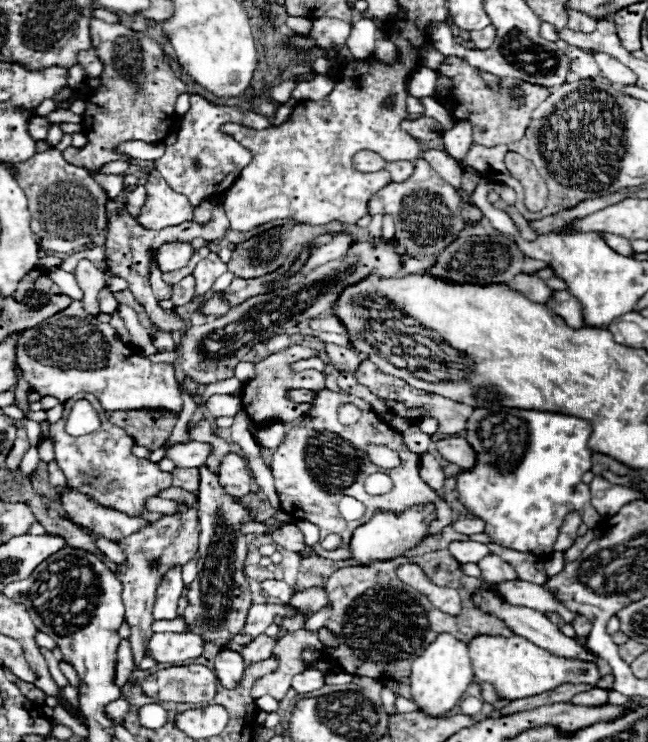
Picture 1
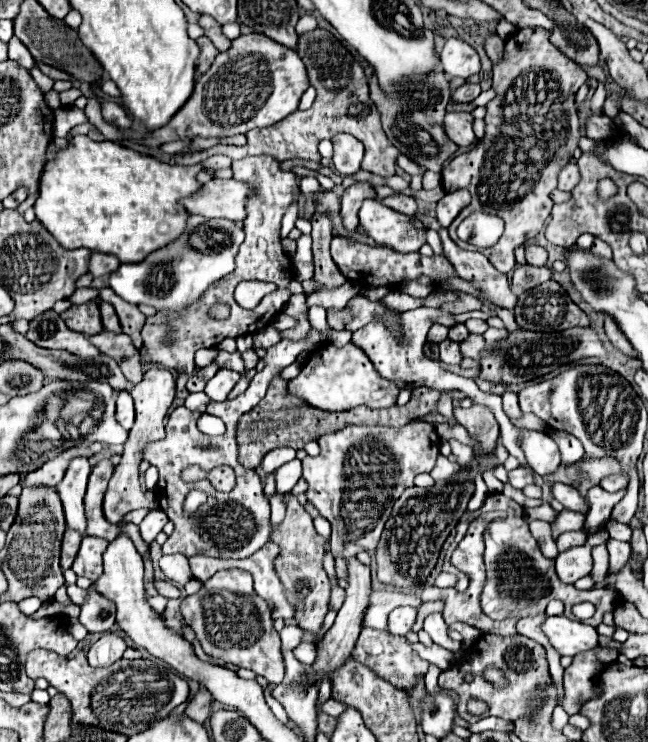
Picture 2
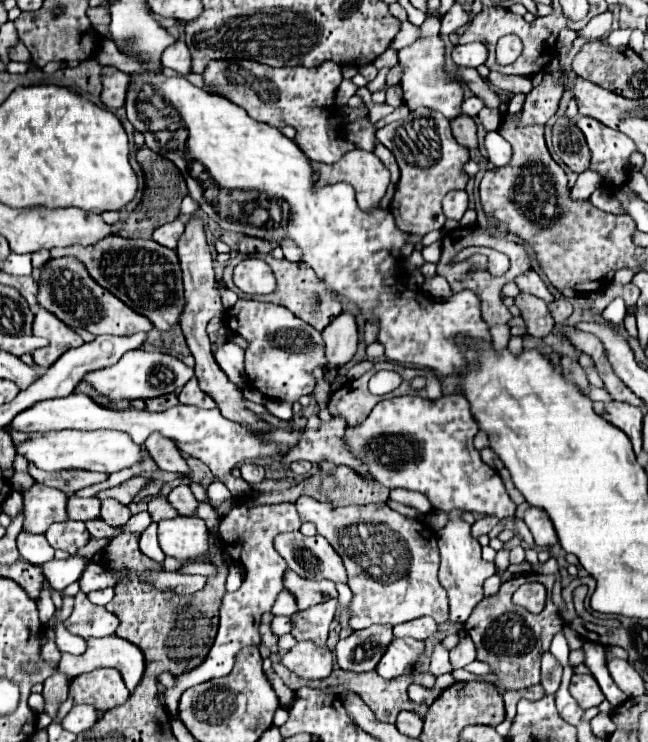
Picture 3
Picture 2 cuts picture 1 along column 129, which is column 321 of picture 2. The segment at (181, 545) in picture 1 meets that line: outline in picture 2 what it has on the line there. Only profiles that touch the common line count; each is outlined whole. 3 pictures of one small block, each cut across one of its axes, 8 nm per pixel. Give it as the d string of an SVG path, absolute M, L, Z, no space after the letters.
M290 496L286 504L286 516L282 524L278 526L278 530L274 532L272 540L282 546L282 556L274 564L278 570L278 576L282 578L290 594L290 600L298 608L296 624L304 630L318 632L328 612L328 602L330 602L330 582L322 568L322 554L326 550L326 540L314 530L312 516L298 504L294 496Z

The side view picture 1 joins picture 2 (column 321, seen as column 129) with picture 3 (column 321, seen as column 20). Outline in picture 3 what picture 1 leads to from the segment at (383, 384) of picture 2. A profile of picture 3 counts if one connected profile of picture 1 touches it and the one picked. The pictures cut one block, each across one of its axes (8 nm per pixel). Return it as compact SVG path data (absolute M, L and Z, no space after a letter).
M238 300L230 310L226 310L224 320L228 322L230 330L248 340L244 364L254 388L268 398L284 402L298 402L302 396L312 394L316 384L312 374L314 368L324 368L328 364L326 346L318 330L278 304L254 300Z

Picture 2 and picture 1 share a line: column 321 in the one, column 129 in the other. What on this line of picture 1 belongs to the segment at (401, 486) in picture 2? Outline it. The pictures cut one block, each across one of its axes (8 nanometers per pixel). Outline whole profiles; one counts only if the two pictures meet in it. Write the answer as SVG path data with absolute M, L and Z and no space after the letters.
M78 394L64 404L64 416L56 424L50 426L50 434L54 438L54 454L56 454L60 470L64 472L70 486L92 496L98 504L102 504L110 510L138 516L144 510L144 498L156 496L158 490L168 488L172 484L172 474L160 472L158 464L132 456L130 446L134 444L134 440L122 428L112 426L108 422L108 418L104 418L106 414L102 414L100 428L96 432L80 436L80 438L68 436L64 432L66 414L70 412L70 408L76 400L80 400Z

